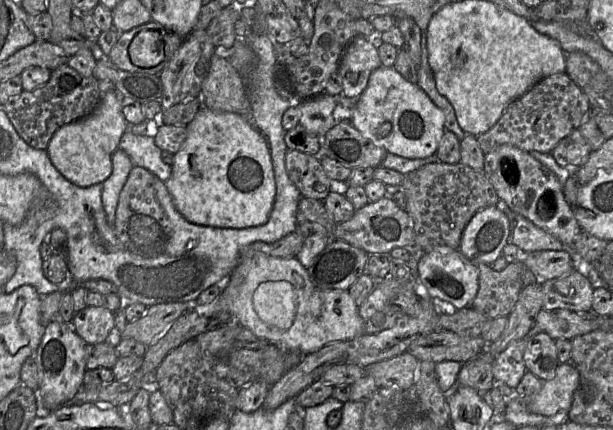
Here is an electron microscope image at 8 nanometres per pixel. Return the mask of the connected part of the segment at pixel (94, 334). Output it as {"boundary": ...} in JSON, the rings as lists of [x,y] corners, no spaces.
{"boundary":[[[90,307],[75,313],[72,329],[88,345],[107,342],[115,328],[114,313],[102,307]]]}

